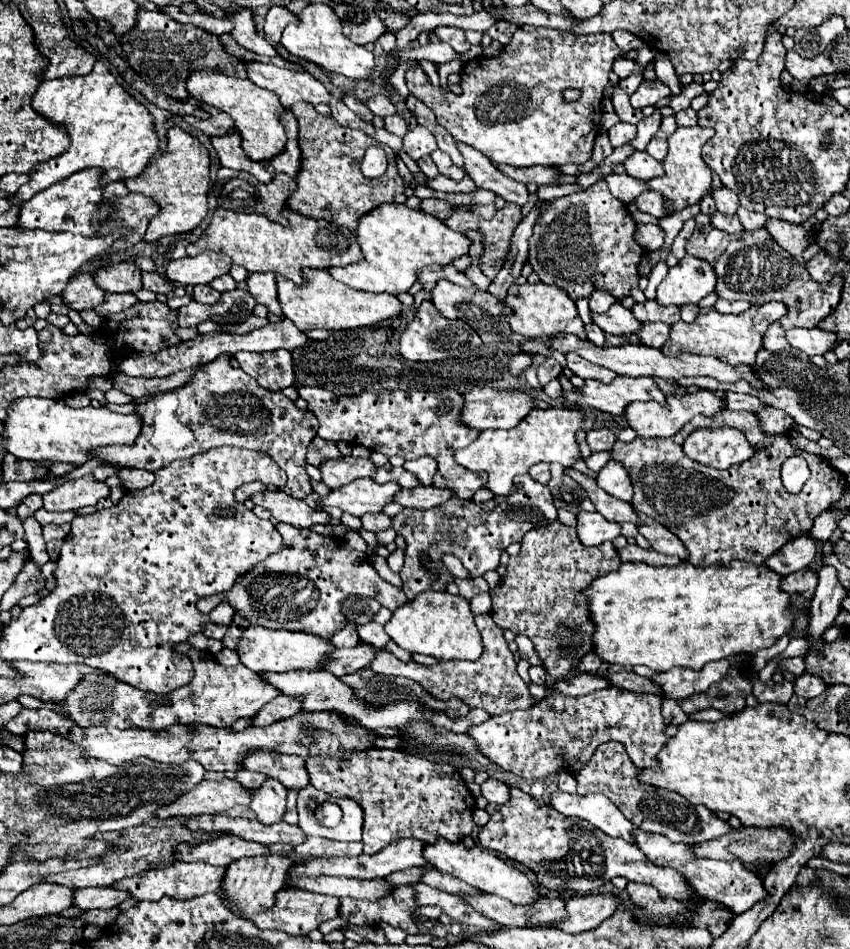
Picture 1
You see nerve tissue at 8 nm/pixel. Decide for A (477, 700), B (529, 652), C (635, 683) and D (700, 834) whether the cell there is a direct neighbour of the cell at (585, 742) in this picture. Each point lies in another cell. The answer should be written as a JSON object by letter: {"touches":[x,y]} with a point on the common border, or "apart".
{"A":{"touches":[515,709]},"B":"apart","C":{"touches":[637,691]},"D":{"touches":[606,742]}}

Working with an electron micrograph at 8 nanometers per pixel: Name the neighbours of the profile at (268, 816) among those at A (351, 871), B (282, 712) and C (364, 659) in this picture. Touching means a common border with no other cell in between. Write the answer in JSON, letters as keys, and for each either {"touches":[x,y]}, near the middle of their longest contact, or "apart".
{"A":"apart","B":"apart","C":"apart"}

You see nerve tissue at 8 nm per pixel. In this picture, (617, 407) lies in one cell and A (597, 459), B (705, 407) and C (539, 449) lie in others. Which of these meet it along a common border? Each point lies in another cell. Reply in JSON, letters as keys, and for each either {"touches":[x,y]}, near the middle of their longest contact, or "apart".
{"A":"apart","B":{"touches":[638,400]},"C":{"touches":[575,406]}}

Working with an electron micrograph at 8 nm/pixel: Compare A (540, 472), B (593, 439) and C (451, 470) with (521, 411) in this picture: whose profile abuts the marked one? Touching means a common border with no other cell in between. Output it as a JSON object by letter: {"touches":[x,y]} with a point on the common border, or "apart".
{"A":"apart","B":"apart","C":{"touches":[461,417]}}

